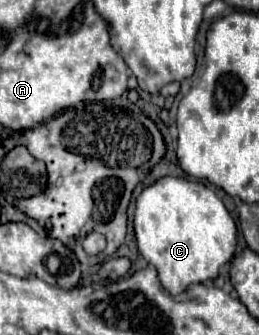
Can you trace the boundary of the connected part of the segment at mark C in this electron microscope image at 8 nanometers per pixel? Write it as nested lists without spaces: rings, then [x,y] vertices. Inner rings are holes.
[[[159,177],[149,187],[145,187],[135,201],[135,237],[143,259],[159,271],[159,279],[167,291],[183,291],[191,283],[203,283],[219,275],[219,267],[231,261],[237,249],[237,227],[223,201],[203,183],[189,181],[183,177]]]

